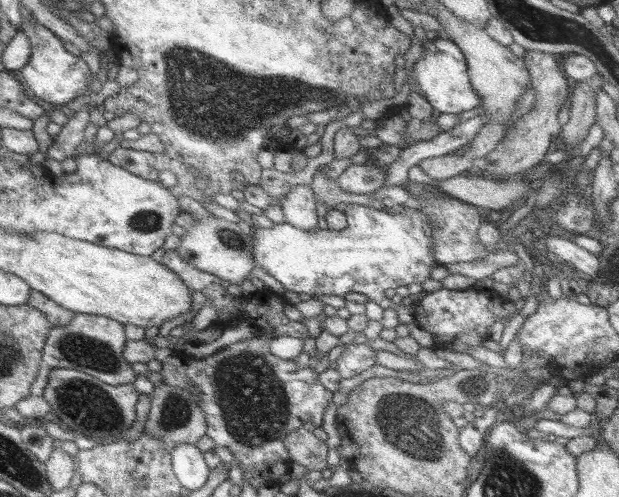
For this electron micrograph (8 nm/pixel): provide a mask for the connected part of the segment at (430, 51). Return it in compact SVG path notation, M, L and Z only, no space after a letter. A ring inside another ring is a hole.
M441 36L440 39L426 41L420 59L416 61L413 78L426 95L428 103L439 114L462 114L479 107L479 97L471 86L464 54L452 41Z

